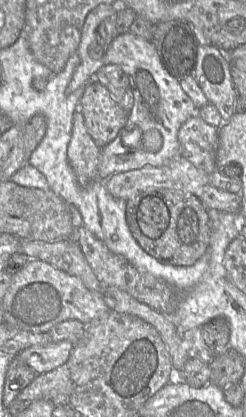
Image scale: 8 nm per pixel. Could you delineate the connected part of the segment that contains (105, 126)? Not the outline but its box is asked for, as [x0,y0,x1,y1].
[78,79,128,149]

